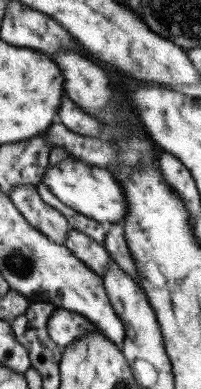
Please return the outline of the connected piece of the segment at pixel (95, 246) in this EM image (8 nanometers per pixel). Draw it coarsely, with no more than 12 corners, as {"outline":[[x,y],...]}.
{"outline":[[70,229],[63,245],[99,278],[112,261],[107,250]]}

